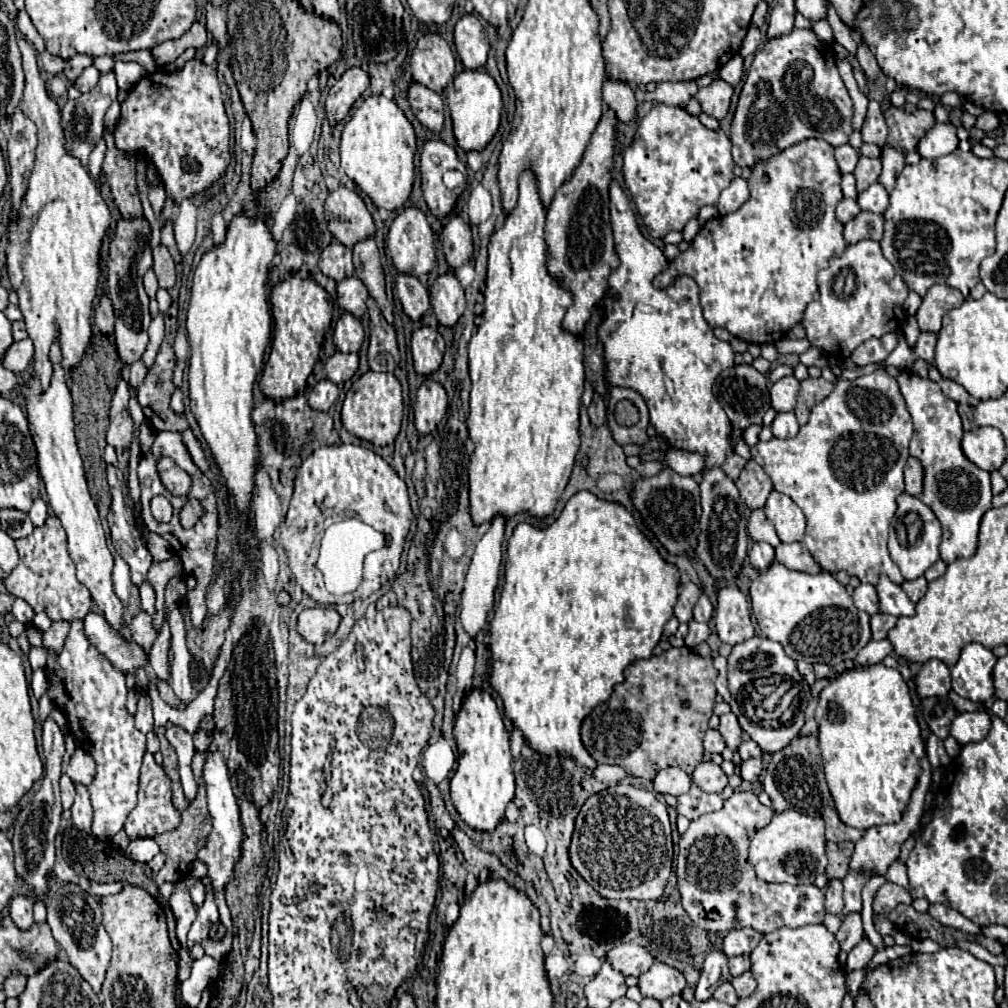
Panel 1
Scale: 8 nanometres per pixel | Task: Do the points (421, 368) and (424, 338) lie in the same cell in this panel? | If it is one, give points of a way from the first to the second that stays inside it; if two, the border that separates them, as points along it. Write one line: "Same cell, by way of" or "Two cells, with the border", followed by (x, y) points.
Same cell, by way of (416, 351)

